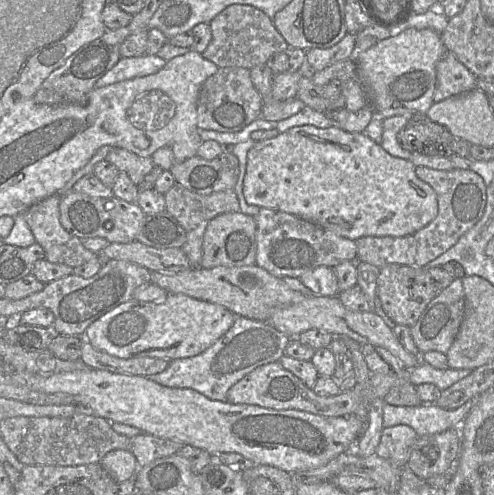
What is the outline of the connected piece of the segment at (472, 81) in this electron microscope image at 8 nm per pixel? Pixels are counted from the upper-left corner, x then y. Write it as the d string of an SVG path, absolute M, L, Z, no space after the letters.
M445 51L436 66L436 88L433 102L476 88L477 77L451 52Z

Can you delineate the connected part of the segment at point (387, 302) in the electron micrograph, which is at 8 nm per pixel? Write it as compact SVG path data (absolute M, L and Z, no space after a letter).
M391 264L380 269L378 298L387 316L396 324L412 327L440 290L431 282L426 268Z

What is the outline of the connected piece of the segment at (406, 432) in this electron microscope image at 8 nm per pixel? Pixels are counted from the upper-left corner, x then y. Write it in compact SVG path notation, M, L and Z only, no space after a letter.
M407 425L386 427L382 431L376 455L405 467L406 456L419 436Z

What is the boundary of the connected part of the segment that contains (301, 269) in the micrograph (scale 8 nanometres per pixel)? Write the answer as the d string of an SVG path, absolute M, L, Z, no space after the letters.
M261 208L254 218L257 225L256 264L278 278L300 278L306 272L320 266L334 268L342 262L357 260L356 241L315 223L268 208Z

